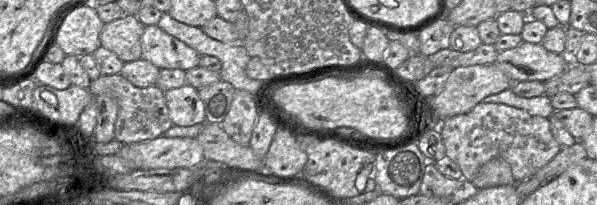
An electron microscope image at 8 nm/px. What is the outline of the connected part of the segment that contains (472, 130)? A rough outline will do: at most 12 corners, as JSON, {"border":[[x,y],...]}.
{"border":[[480,102],[437,126],[468,181],[491,159],[522,182],[563,148],[548,118]]}

